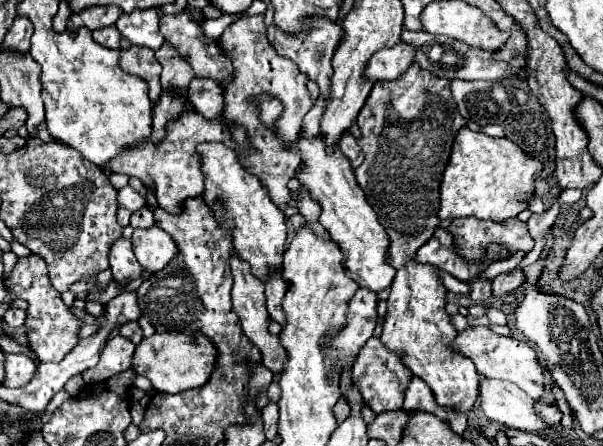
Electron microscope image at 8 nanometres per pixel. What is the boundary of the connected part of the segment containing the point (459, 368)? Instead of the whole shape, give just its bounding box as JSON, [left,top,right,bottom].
[356,62,478,414]

